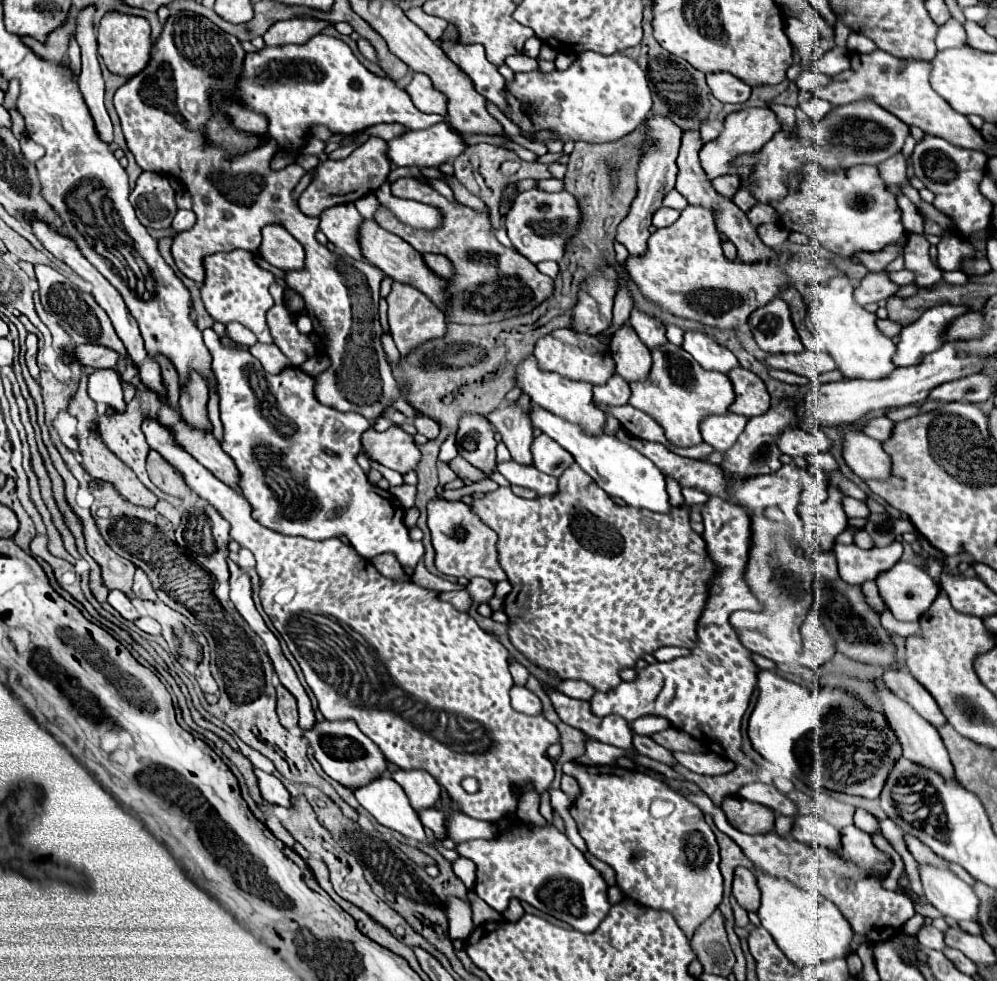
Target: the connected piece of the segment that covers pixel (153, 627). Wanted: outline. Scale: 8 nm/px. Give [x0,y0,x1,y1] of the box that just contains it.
[135,616,161,636]

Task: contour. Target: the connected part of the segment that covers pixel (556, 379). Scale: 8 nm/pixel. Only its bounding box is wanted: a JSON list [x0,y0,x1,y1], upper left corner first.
[517,358,605,436]

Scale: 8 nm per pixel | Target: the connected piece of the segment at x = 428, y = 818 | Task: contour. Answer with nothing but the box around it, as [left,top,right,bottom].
[419,802,447,840]

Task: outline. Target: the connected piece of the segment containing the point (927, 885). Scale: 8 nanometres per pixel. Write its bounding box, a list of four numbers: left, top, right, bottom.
[919,866,979,922]

